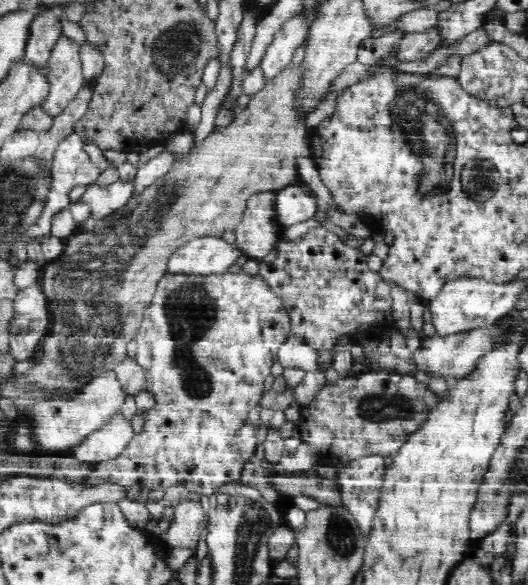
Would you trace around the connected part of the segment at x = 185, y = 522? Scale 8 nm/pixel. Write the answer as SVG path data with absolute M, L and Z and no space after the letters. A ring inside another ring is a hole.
M187 498L174 507L174 518L169 529L160 533L168 549L196 548L201 533L207 527L207 515L201 502Z

